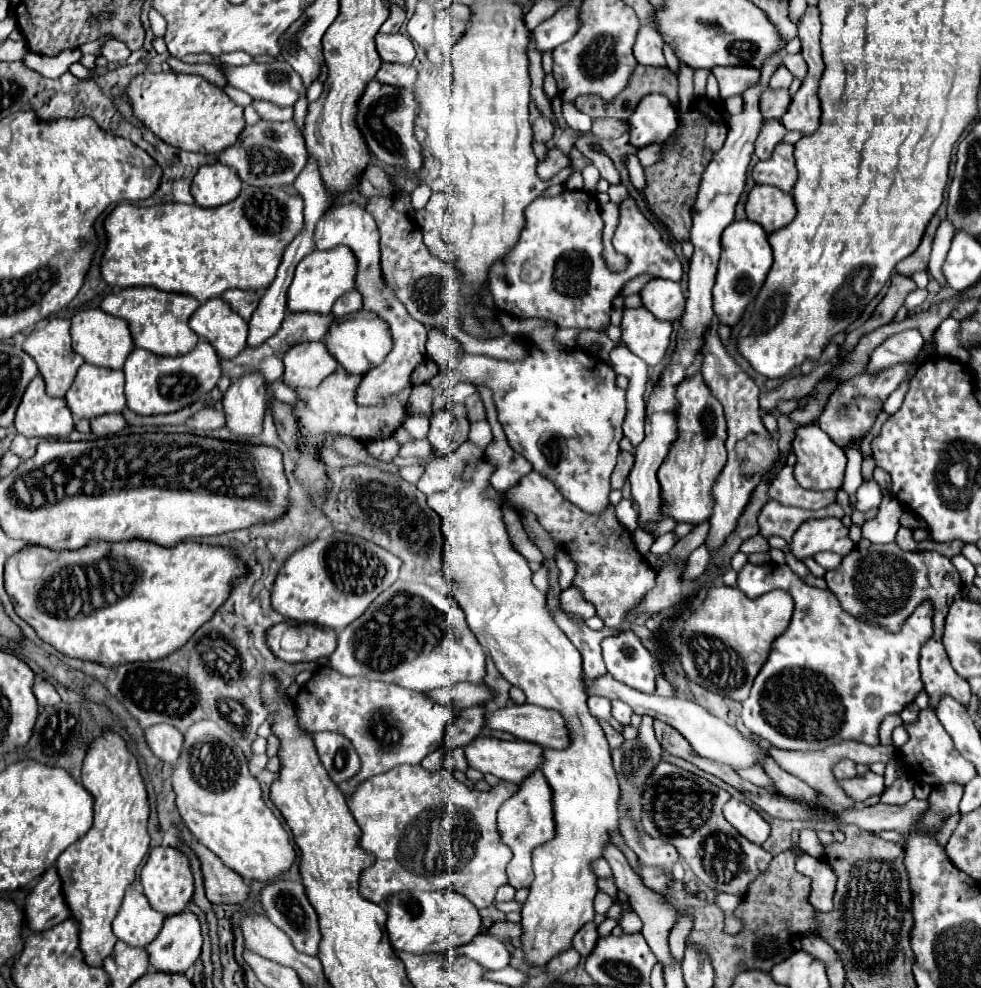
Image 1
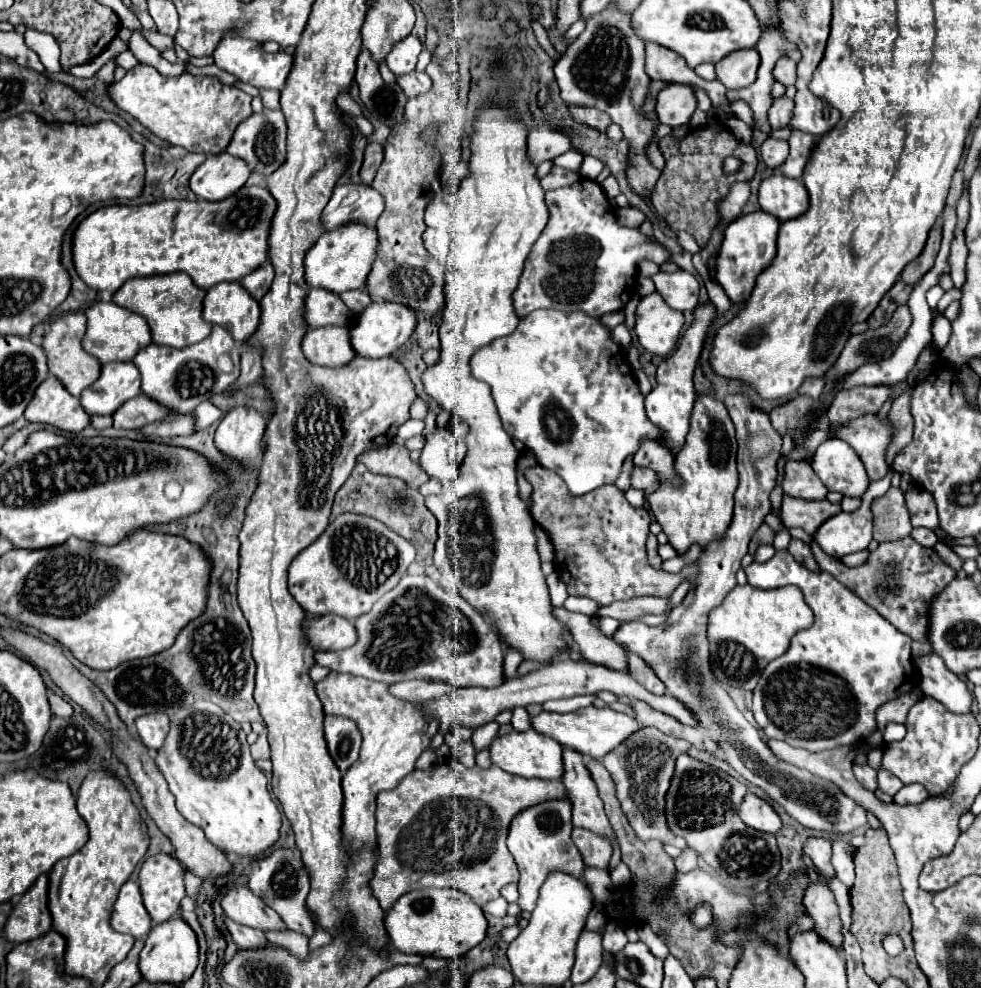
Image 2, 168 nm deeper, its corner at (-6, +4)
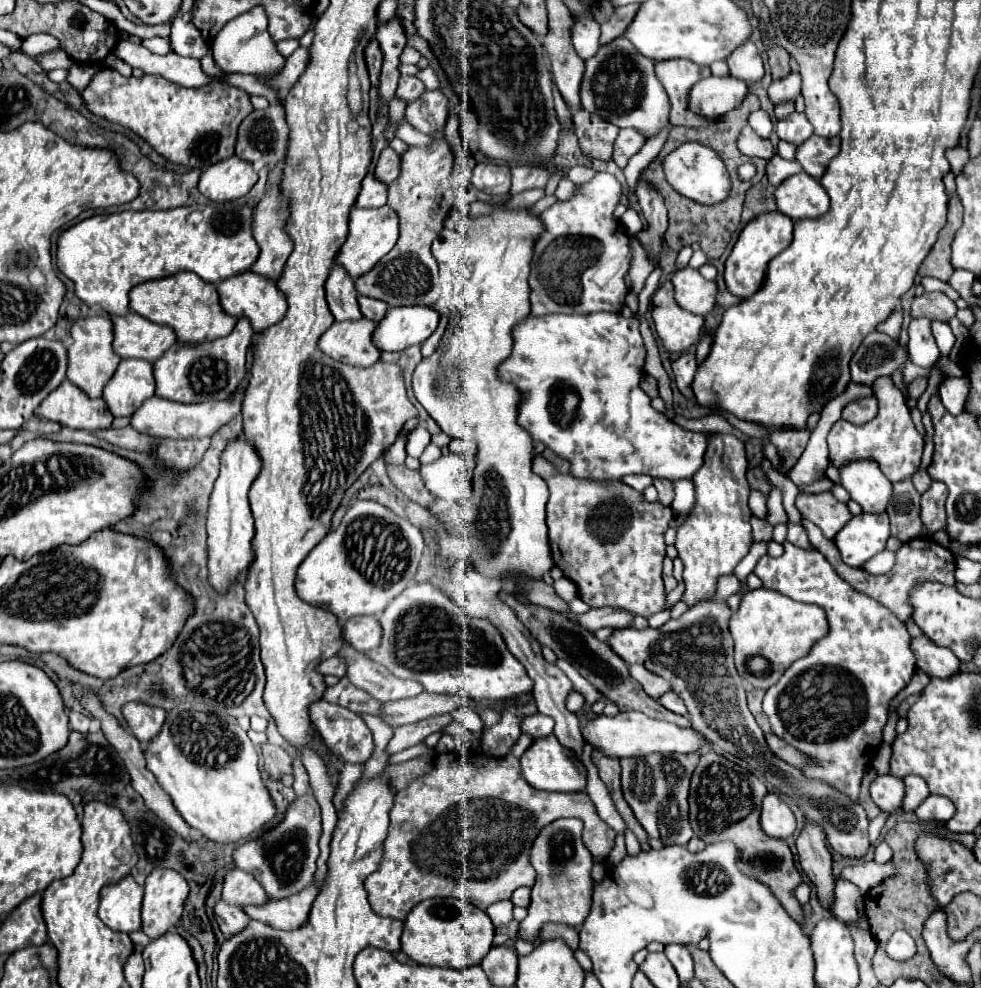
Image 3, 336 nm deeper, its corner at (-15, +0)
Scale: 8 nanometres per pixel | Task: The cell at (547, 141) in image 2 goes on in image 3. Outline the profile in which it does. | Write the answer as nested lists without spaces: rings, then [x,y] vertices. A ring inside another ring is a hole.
[[[519,164],[519,166],[511,168],[511,180],[513,180],[511,192],[519,194],[519,192],[525,192],[531,188],[543,188],[547,184],[549,176],[547,176],[547,170],[543,166]]]

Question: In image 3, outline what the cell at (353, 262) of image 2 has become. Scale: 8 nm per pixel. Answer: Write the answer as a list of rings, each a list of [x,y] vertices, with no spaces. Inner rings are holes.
[[[381,206],[381,208],[353,208],[349,214],[349,234],[345,244],[339,248],[333,264],[341,266],[351,280],[357,280],[359,276],[367,274],[371,270],[371,266],[375,266],[375,262],[379,262],[397,242],[399,230],[397,230],[397,218],[395,212],[389,206]]]

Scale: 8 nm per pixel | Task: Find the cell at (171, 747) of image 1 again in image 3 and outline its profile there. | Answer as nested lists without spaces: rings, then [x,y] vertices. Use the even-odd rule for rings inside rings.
[[[129,702],[129,706],[123,708],[123,714],[129,724],[129,730],[141,744],[151,742],[161,732],[167,716],[167,712],[153,706],[143,706],[139,702]]]

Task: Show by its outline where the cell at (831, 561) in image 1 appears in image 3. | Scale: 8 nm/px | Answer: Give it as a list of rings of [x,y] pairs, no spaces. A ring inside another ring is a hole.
[[[883,550],[877,556],[873,556],[871,560],[867,560],[863,564],[863,570],[867,570],[869,574],[885,574],[891,570],[893,562],[895,562],[895,554],[889,550]]]

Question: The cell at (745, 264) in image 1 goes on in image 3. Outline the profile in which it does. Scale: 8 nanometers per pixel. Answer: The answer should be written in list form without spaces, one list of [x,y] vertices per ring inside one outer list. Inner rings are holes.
[[[767,212],[753,218],[739,234],[727,262],[725,262],[725,284],[727,290],[737,298],[749,298],[753,296],[765,278],[767,264],[771,258],[781,254],[793,240],[793,220],[779,214],[779,212]]]

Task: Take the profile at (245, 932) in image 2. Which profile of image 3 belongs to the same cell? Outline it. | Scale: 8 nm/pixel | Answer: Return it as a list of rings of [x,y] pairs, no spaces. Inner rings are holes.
[[[217,902],[215,918],[217,918],[217,924],[225,936],[239,934],[241,930],[247,928],[247,924],[251,920],[243,910],[239,910],[235,906],[227,906],[225,902]]]

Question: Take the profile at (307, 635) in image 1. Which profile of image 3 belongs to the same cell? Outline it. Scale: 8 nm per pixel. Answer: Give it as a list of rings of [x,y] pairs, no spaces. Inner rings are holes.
[[[355,616],[343,626],[343,642],[351,644],[359,652],[379,646],[379,622],[375,616]]]

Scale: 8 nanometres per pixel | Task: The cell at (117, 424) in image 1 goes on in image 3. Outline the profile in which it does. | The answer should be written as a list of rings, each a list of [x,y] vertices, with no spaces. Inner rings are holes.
[[[239,392],[225,400],[211,400],[211,402],[201,402],[201,404],[179,404],[179,402],[159,398],[159,396],[151,396],[131,416],[131,426],[139,432],[159,436],[159,438],[173,438],[173,440],[203,438],[203,436],[211,436],[219,426],[231,422],[237,414],[241,414],[243,398],[245,398],[245,392]]]

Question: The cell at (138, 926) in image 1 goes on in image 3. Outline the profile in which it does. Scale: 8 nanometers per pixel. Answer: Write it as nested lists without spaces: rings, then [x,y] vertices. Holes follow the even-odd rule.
[[[127,876],[119,884],[111,884],[101,890],[99,918],[117,932],[137,932],[141,930],[141,900],[143,888]]]

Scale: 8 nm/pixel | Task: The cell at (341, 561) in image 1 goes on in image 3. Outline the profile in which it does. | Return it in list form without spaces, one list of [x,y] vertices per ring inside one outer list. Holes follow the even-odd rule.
[[[373,500],[355,502],[337,530],[329,532],[301,562],[295,588],[301,600],[329,610],[343,624],[353,616],[377,616],[413,582],[425,540],[417,526]]]

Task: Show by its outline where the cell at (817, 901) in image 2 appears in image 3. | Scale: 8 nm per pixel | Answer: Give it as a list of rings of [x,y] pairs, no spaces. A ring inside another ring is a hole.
[[[807,822],[797,838],[797,852],[803,872],[817,890],[819,902],[829,910],[835,904],[835,878],[831,872],[831,854],[825,846],[823,830]]]

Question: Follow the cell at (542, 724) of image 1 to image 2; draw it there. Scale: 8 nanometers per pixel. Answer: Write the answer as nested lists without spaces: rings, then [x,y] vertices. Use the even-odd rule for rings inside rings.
[[[580,708],[576,712],[570,714],[556,714],[556,712],[542,712],[536,718],[532,718],[532,728],[540,734],[546,734],[550,738],[554,738],[556,742],[560,742],[562,746],[570,746],[574,750],[578,750],[584,756],[592,756],[596,760],[600,760],[602,756],[606,756],[610,750],[618,748],[626,738],[630,738],[636,730],[642,728],[642,724],[622,712],[616,712],[612,708]]]

